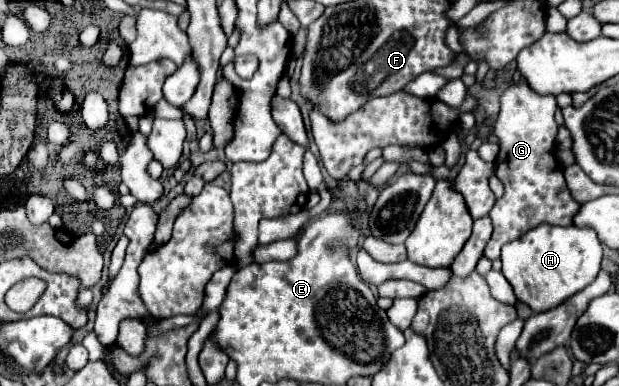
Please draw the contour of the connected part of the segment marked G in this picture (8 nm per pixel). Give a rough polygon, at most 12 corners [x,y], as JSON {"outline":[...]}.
{"outline":[[523,79],[493,133],[505,195],[485,257],[581,209],[555,157],[555,95]]}

